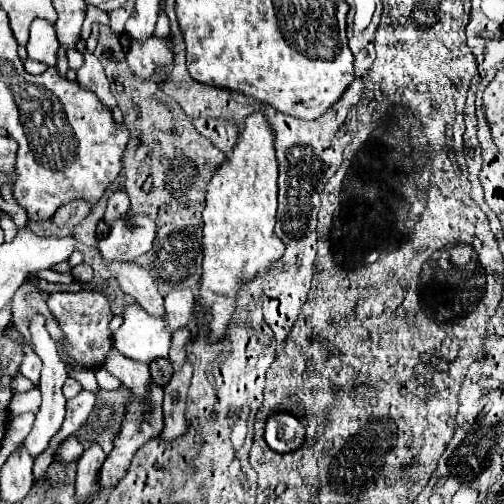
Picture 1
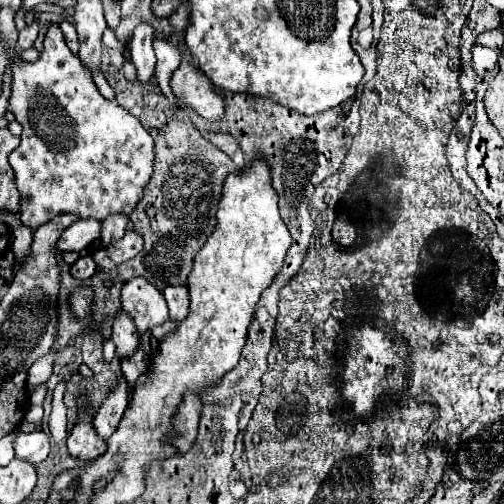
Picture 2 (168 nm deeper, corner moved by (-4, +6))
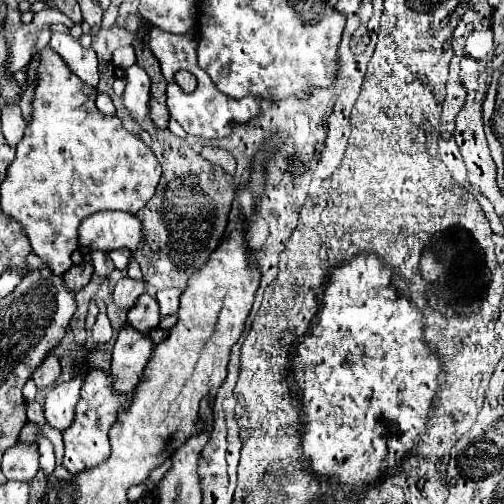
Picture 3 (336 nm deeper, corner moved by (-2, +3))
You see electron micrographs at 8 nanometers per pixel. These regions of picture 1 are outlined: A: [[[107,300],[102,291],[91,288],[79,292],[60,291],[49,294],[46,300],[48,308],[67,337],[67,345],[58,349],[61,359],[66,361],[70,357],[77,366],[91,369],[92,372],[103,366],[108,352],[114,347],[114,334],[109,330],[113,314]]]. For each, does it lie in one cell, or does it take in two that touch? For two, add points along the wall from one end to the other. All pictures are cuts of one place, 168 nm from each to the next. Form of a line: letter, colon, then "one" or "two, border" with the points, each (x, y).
A: one

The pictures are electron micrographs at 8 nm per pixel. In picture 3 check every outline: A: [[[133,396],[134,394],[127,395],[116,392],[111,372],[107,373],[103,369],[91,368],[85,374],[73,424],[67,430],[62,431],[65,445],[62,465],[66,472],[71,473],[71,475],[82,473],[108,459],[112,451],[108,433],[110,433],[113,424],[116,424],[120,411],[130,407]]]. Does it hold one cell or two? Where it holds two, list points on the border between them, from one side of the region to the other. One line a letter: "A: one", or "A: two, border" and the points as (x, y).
A: one

